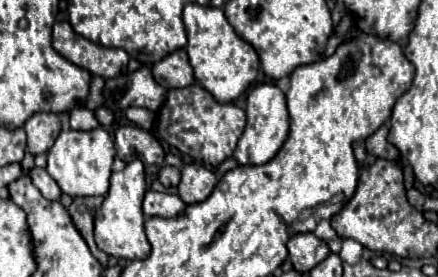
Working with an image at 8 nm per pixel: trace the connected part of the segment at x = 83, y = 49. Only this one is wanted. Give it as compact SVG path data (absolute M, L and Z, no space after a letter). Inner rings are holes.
M70 22L54 24L52 46L66 60L100 78L114 78L122 74L130 60L130 54L122 48L104 48L78 36Z

